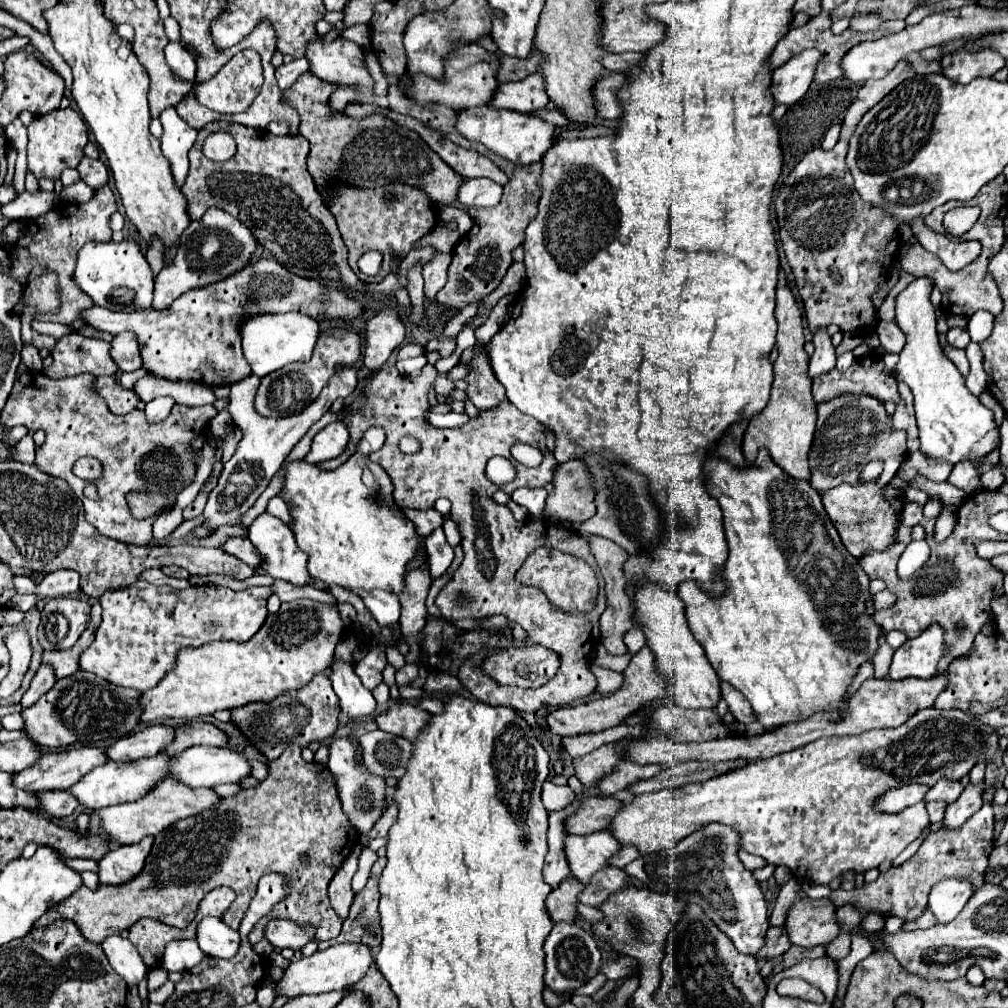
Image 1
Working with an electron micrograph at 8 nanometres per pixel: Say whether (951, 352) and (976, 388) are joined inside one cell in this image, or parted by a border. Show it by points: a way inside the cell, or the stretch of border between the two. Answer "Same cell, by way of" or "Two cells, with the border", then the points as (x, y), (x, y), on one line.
Two cells, with the border (965, 349), (966, 355), (968, 356), (970, 362), (970, 374), (968, 375), (968, 377), (965, 378)

